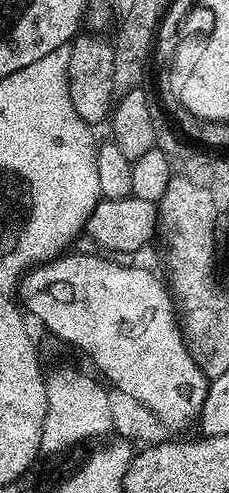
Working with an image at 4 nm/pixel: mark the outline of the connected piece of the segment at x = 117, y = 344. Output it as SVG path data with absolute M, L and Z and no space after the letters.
M64 253L46 263L41 263L33 270L27 271L19 283L18 293L21 293L21 304L25 310L33 315L54 335L62 341L70 341L76 348L82 349L83 353L90 356L97 369L110 381L113 388L118 388L122 393L127 393L136 399L147 409L155 414L157 419L162 422L167 430L182 429L192 424L199 418L202 406L204 405L208 380L206 374L200 369L200 365L192 360L188 353L187 346L184 345L181 324L178 320L176 305L167 284L154 271L146 269L134 269L133 267L120 267L112 263L107 257L100 255L86 255L84 253Z

